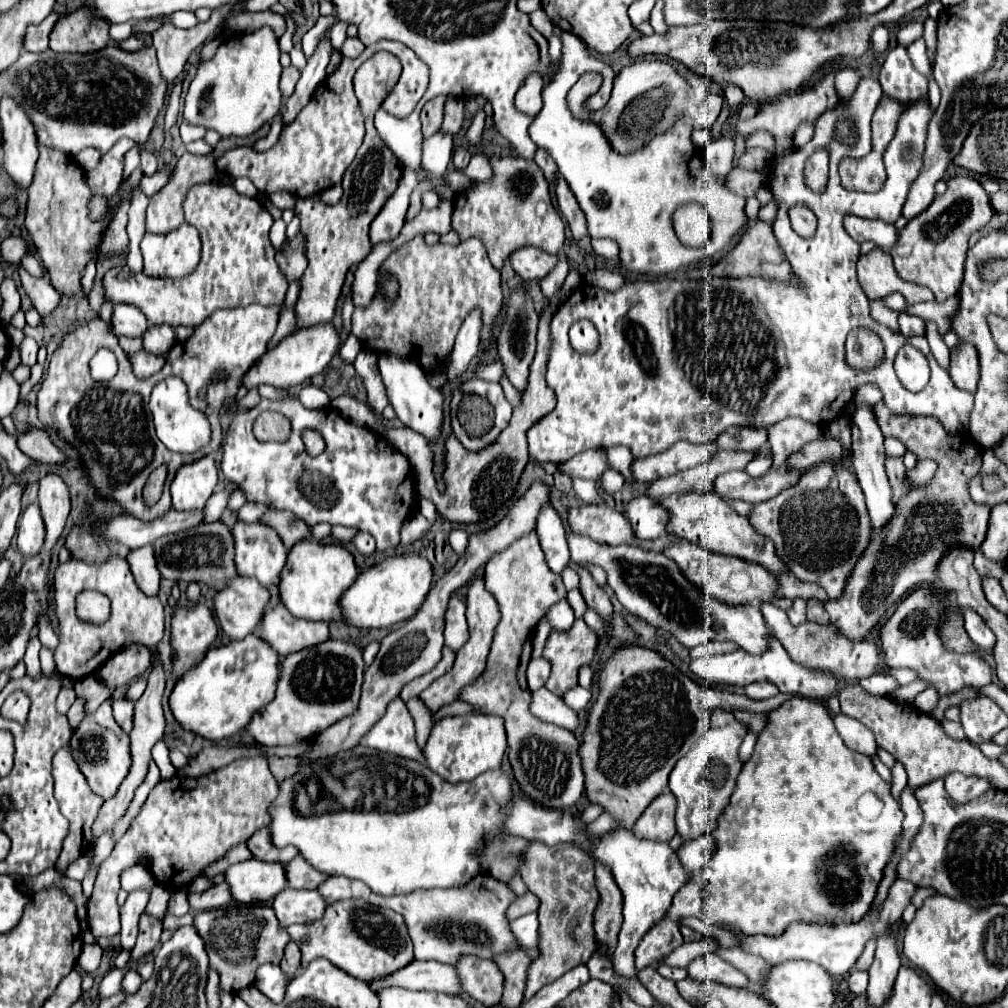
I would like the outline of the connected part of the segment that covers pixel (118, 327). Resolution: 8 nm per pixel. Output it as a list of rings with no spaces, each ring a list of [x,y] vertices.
[[[118,303],[118,305],[114,305],[110,327],[116,337],[122,337],[122,335],[142,337],[142,331],[146,331],[146,327],[148,327],[148,319],[136,307]]]

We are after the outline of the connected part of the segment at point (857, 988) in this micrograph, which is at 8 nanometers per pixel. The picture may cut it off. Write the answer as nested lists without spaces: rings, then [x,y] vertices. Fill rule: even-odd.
[[[852,971],[850,979],[848,979],[850,991],[856,993],[856,995],[864,995],[866,993],[866,985],[868,985],[868,973],[866,971]]]

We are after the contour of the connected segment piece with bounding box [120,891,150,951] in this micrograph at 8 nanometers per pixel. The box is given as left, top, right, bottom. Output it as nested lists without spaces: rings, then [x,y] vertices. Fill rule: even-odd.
[[[132,891],[126,899],[126,903],[120,909],[122,919],[122,931],[120,931],[120,945],[122,949],[132,949],[138,937],[138,919],[144,913],[144,907],[148,903],[150,893],[148,891]]]

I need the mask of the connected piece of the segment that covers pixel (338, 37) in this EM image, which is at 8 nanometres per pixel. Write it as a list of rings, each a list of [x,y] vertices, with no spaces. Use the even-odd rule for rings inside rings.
[[[338,22],[332,28],[330,33],[330,42],[332,47],[340,49],[347,38],[347,28],[349,24],[346,22]]]

